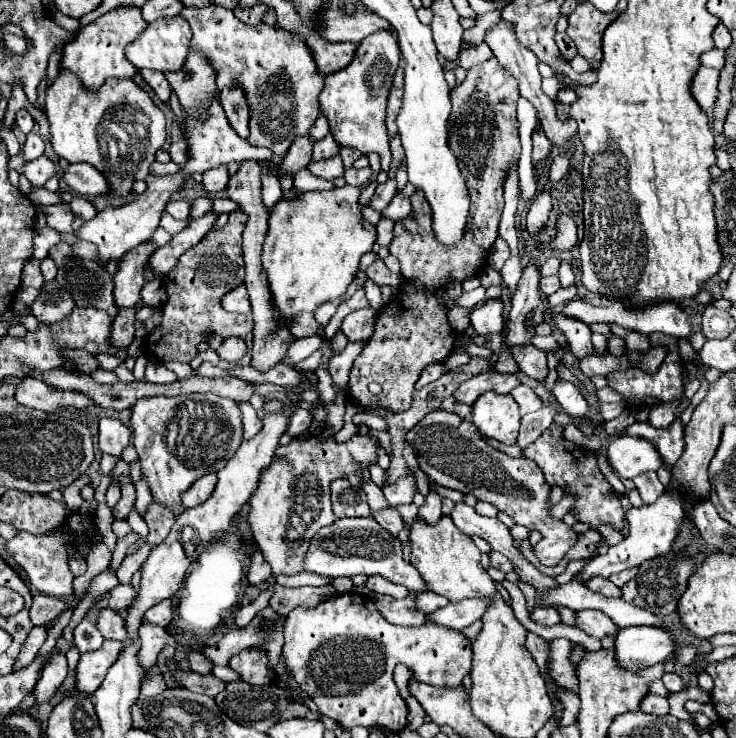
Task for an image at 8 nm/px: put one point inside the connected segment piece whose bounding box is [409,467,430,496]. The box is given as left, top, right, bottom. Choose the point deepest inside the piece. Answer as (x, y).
(422, 480)

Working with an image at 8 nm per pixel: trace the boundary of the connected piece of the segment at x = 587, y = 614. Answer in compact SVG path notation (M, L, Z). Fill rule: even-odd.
M577 611L577 627L595 639L603 639L617 631L617 625L601 611Z

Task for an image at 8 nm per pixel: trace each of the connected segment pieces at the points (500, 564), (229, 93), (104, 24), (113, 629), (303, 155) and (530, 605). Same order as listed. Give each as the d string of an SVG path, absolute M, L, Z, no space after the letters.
M491 551L491 567L495 567L495 569L499 569L499 571L503 571L503 573L509 573L511 569L513 569L513 565L509 563L509 559L505 557L505 555L501 555L501 553L497 553L497 551Z
M223 87L221 105L231 127L245 139L249 135L249 101L245 99L245 91L241 91L241 87Z
M119 7L119 9L105 13L97 21L83 27L75 41L69 41L65 45L61 69L75 73L81 79L81 83L93 91L99 89L103 85L103 81L109 77L135 77L137 69L125 59L123 49L139 33L143 33L145 27L147 27L147 23L141 15L141 7Z
M101 609L99 611L99 631L105 639L115 639L115 641L129 641L129 633L125 631L125 621L121 615L117 615L111 609Z
M309 135L297 139L297 143L293 143L293 147L289 147L283 163L279 163L279 175L283 175L283 173L295 173L297 169L309 165L313 143L315 143L315 139L309 137Z
M521 580L517 583L517 585L525 596L526 606L528 608L527 610L528 613L531 614L535 609L536 590L532 585L527 584Z

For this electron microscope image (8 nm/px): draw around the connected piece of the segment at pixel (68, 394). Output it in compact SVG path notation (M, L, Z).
M23 379L17 385L15 399L31 409L41 409L41 411L59 411L61 407L93 407L95 403L89 401L87 395L81 395L77 391L63 391L63 389L53 389L51 385L37 381L37 379Z

